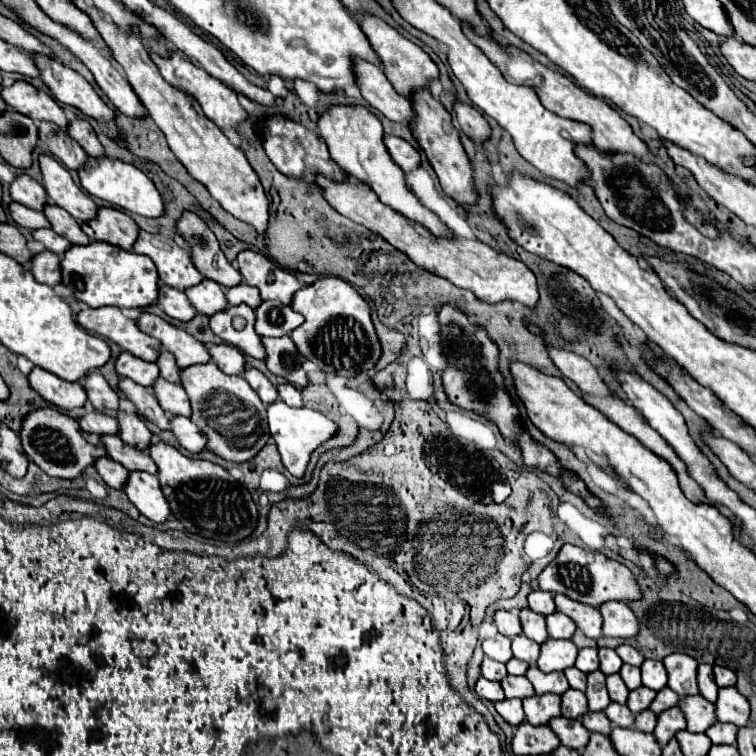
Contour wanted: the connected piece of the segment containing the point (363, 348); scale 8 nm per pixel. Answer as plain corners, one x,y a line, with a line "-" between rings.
334,276
320,278
314,284
300,288
294,294
290,308
306,318
302,326
290,332
290,338
306,360
324,368
324,372
346,378
374,368
380,356
380,342
376,338
366,300
350,284

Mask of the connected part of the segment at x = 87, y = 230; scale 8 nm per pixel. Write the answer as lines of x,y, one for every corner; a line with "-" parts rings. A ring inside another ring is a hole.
110,206
98,208
96,218
80,222
80,228
84,234
90,236
90,240
102,240
114,246
122,246
126,250
132,250
138,234
136,222
122,210

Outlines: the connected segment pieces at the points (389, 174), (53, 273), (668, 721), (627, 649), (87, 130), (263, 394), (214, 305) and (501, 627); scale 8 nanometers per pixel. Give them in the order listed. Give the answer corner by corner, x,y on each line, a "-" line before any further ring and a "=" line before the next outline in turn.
334,106
326,114
322,114
318,128
320,128
320,136
330,148
332,160
356,180
364,182
366,186
370,184
370,188
378,194
382,204
394,208
396,212
402,212
410,220
418,220
434,236
440,236
440,238
452,236
450,234
452,230
434,212
430,212
408,188
402,168
392,160
392,156
388,154
388,148
384,146
384,130
380,120
374,114
370,114
362,106
=
38,252
32,256
30,260
30,272
32,276
42,282
42,284
48,284
48,286
54,286
58,284
62,278
60,278
60,268
58,268
58,260
60,256
56,256
54,252
=
672,706
668,710
664,710
662,714
658,714
658,722
656,722
656,728
654,728
654,736
658,740
660,746
666,746
668,740
678,732
686,728
686,720
680,712
678,706
=
622,644
622,646
618,646
616,648
616,652
618,652
618,656
626,662
626,664
632,664
632,666
640,666
642,662
644,662
644,656
636,650
636,648
632,648
632,646
628,646
628,644
=
76,118
68,122
68,134
90,154
90,156
102,156
104,150
96,138
96,132
88,124
86,118
=
246,368
242,372
242,378
252,386
252,390
260,396
260,400
264,404
272,404
276,398
278,398
278,392
276,392
276,386
256,368
=
204,278
200,284
186,288
184,294
188,296
188,300
196,308
196,312
202,312
206,316
218,312
218,308
228,306
226,298
224,298
224,288
210,278
=
496,610
494,612
494,624
498,628
500,634
514,638
518,634
522,634
522,628
518,624
518,612
508,612
508,610

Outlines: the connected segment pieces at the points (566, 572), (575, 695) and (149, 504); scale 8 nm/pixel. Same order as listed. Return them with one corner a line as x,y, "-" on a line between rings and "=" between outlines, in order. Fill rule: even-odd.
564,544
560,548
556,558
540,572
538,584
540,584
540,590
570,596
572,600
590,604
594,608
598,608
598,604
604,604
608,600
630,602
634,598
640,598
640,588
632,572
624,564
612,558
606,558
600,552
590,552
590,550
572,546
572,544
=
568,688
568,692
562,694
562,716
566,718
580,718
582,712
588,710
588,702
584,692
=
132,470
122,490
128,496
128,500
146,518
150,518
154,522
164,522
170,516
168,502
162,496
162,490
158,484
158,476
142,472
142,470

